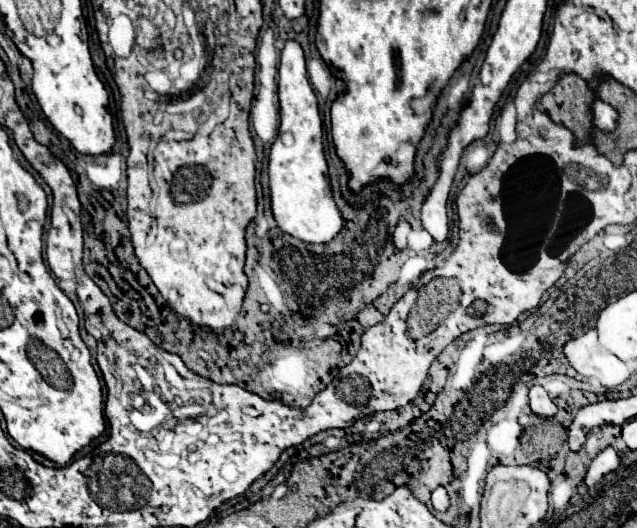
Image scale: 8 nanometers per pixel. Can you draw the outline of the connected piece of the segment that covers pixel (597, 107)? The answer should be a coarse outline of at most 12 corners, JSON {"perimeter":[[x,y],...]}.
{"perimeter":[[594,101],[592,127],[610,133],[618,125],[612,105]]}

